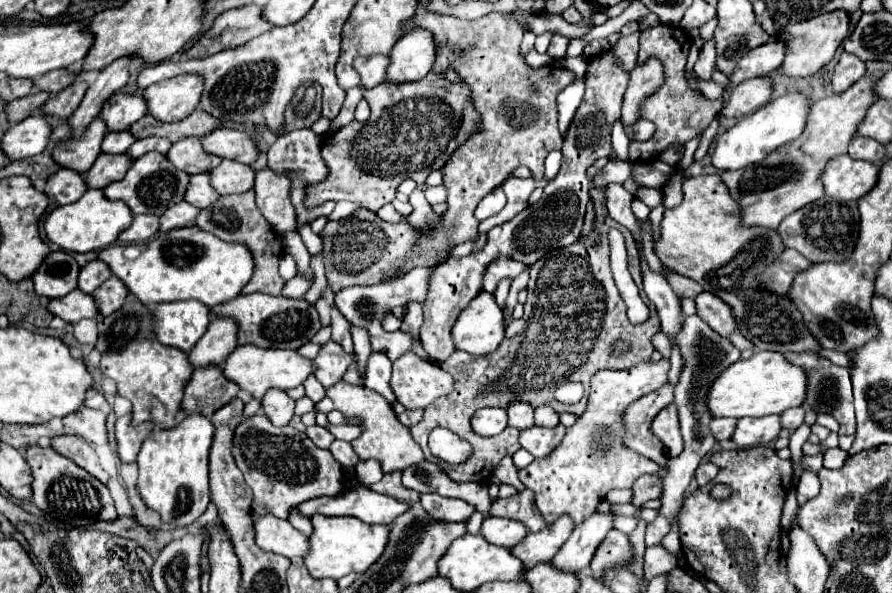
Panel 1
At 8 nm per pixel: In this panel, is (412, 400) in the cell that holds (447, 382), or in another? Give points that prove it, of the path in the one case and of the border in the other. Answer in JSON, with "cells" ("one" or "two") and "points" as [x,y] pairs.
{"cells":"one","points":[[441,391]]}

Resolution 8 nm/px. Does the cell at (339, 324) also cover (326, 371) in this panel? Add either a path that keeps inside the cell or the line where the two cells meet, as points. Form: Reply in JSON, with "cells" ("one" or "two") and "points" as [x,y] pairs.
{"cells":"two","points":[[331,340],[341,345],[341,347],[347,353],[355,355]]}

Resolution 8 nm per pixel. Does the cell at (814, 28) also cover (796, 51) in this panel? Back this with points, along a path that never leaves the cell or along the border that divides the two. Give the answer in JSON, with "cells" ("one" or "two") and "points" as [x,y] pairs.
{"cells":"one","points":[[807,40]]}

